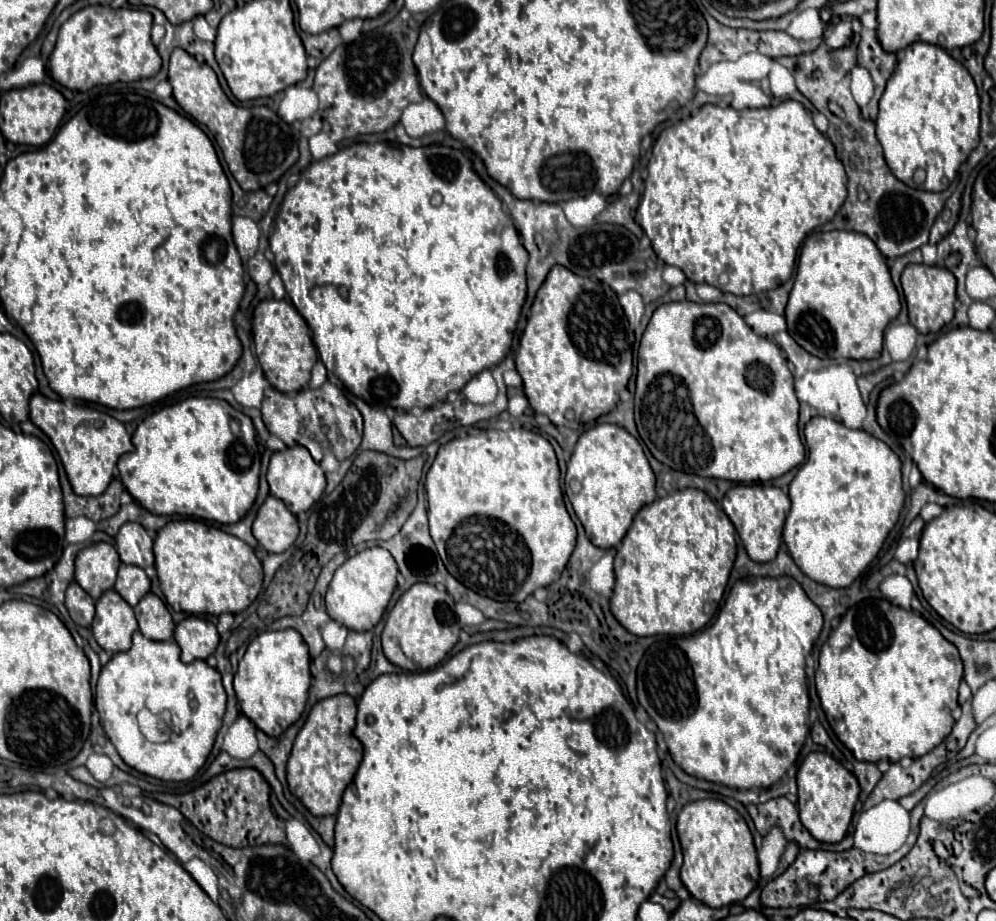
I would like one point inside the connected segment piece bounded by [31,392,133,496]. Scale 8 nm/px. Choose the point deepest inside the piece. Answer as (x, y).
(89, 455)

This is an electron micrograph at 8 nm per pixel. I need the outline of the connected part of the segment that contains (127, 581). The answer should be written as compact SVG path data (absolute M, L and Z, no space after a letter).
M121 564L117 582L115 582L115 590L121 594L121 598L129 606L137 606L137 602L149 592L149 578L145 570L141 570L139 566Z

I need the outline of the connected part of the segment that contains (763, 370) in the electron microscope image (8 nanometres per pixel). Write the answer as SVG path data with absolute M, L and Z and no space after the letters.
M669 302L669 304L661 304L645 332L639 344L639 354L637 354L637 390L634 395L634 420L639 430L639 436L643 438L645 446L649 448L649 452L663 464L667 464L669 468L677 468L689 474L697 474L703 478L723 478L723 480L733 480L733 482L767 482L773 478L783 476L785 472L789 472L791 468L799 466L805 460L805 446L801 442L799 436L799 400L795 396L793 390L793 374L787 366L787 358L781 354L781 348L773 342L767 340L759 334L753 332L751 326L747 326L747 322L743 320L743 316L739 316L731 306L721 304L721 302L707 302L707 304L697 304L697 302Z

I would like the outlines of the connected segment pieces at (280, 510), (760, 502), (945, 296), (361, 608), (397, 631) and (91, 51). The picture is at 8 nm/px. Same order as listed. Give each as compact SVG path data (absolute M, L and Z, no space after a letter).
M267 496L267 500L259 506L253 536L267 552L285 552L297 538L299 524L297 518L289 512L283 500L275 496Z
M737 484L729 488L721 502L725 514L733 522L741 542L745 544L745 550L751 560L755 562L769 562L775 560L779 544L781 544L781 530L783 522L791 510L789 496L775 486L765 484Z
M911 264L901 274L901 286L909 308L909 322L921 332L939 332L945 324L951 322L955 312L955 276L939 266L927 266L927 264Z
M379 546L365 548L335 570L325 594L327 614L335 622L343 624L347 630L371 630L381 620L393 596L393 590L397 586L397 574L397 564L391 552Z
M413 584L393 606L383 628L383 654L385 658L409 672L423 672L435 668L459 640L459 620L455 616L453 598L435 588L433 584Z
M97 4L97 6L87 6L87 8L79 10L79 12L75 12L75 14L61 26L59 36L57 36L57 44L55 44L55 48L53 48L51 56L49 56L49 66L51 66L51 76L53 76L53 80L59 82L61 86L67 86L69 90L81 90L81 92L85 92L85 90L89 90L89 88L93 88L93 86L99 86L99 84L133 82L133 80L139 80L139 78L155 76L155 74L159 72L159 68L161 68L161 56L157 54L157 48L155 48L153 42L151 42L151 24L153 24L153 16L147 14L145 10L135 10L135 8L117 8L117 10L113 10L111 6L99 6L99 4Z

